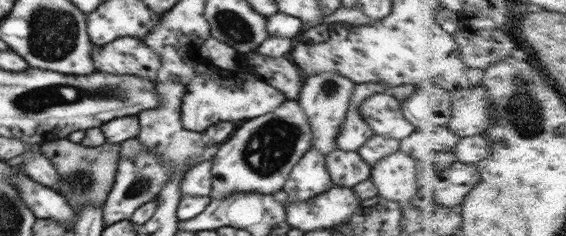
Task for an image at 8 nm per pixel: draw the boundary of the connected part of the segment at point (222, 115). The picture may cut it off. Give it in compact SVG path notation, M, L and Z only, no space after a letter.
M198 61L196 74L186 87L186 97L180 105L182 125L190 131L204 131L208 125L218 121L251 120L271 113L287 100L286 94L258 79L252 73L227 71L212 63Z

